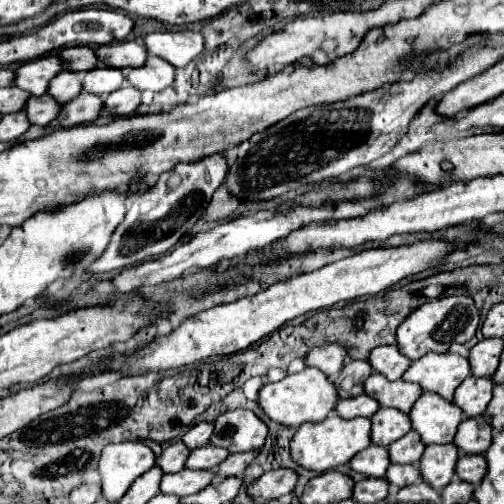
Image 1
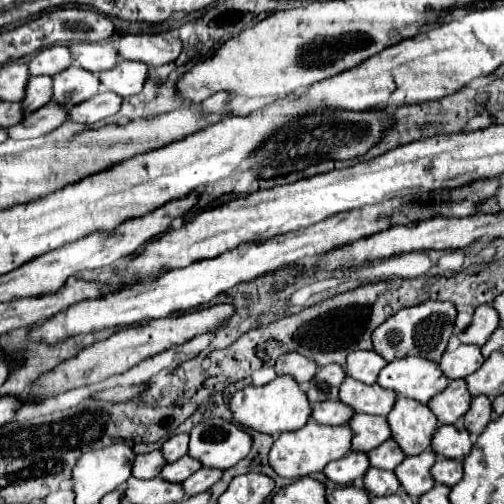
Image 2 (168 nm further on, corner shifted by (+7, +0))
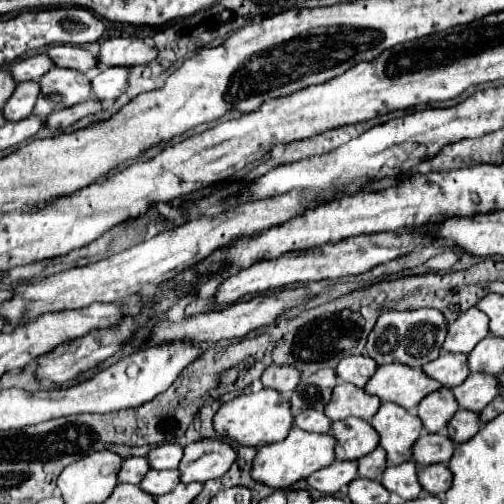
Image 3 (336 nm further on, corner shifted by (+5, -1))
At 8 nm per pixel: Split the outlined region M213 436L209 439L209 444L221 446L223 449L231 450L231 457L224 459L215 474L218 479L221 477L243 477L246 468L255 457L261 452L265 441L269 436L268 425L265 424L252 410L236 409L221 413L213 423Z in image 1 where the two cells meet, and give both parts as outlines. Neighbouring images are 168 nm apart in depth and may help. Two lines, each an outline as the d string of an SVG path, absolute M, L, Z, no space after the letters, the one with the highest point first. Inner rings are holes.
M248 409L221 413L213 427L209 444L231 450L231 453L247 453L261 449L269 436L268 425Z
M255 449L252 451L247 451L247 453L231 453L231 457L224 459L217 469L215 469L215 474L218 479L221 477L243 477L246 468L255 457L258 457L261 449Z

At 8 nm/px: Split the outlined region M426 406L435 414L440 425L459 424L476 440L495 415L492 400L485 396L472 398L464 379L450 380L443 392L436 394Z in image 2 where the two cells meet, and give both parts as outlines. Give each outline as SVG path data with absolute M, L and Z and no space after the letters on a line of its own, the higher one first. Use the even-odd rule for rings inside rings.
M464 379L450 380L443 392L436 394L426 406L435 414L440 425L456 425L471 406L472 396Z
M477 396L471 399L471 406L462 416L460 425L468 430L471 439L476 440L494 417L492 400L485 396Z

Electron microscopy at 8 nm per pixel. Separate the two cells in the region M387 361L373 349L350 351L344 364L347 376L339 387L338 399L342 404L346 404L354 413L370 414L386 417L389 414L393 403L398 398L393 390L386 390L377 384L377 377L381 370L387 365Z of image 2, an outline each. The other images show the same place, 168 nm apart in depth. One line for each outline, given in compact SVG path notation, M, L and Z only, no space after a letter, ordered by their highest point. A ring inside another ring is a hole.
M373 349L350 351L344 364L347 376L365 384L376 384L387 361Z
M350 376L339 387L338 399L346 404L354 413L370 414L386 417L393 403L398 398L393 390L386 390L379 384L365 384Z

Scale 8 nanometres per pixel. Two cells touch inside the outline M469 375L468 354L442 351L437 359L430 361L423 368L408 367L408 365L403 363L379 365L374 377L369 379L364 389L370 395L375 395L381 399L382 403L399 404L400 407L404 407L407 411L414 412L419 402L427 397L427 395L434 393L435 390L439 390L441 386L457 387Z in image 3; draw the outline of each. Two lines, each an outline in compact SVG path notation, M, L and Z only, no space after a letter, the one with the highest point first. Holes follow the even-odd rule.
M442 351L434 361L422 368L428 377L434 377L441 386L457 387L470 375L468 354Z
M390 363L377 366L377 372L364 389L381 399L382 403L399 404L407 411L414 412L420 401L440 387L439 381L428 377L422 368Z

